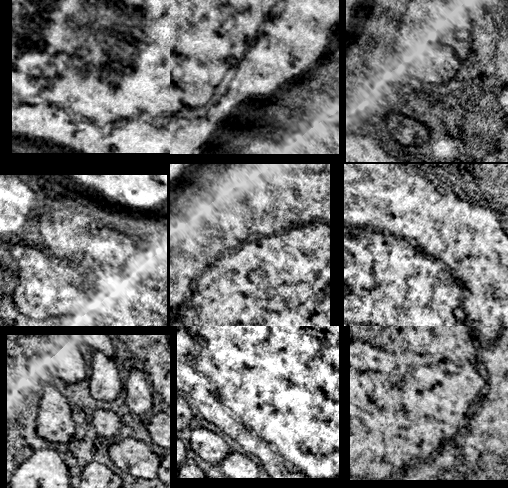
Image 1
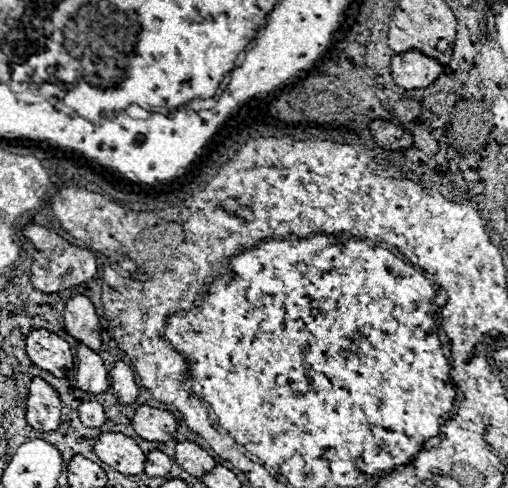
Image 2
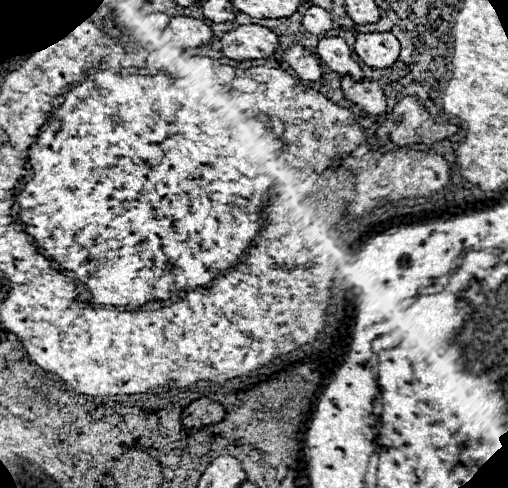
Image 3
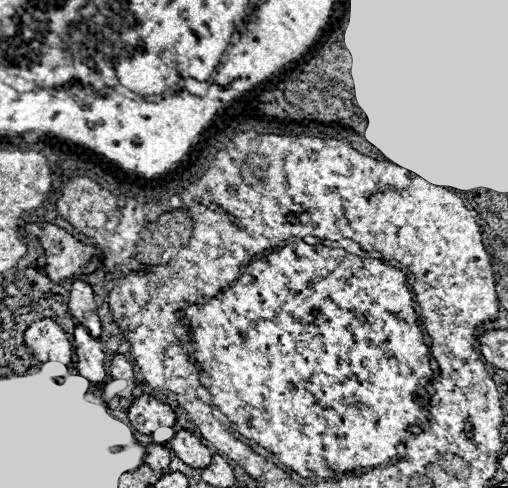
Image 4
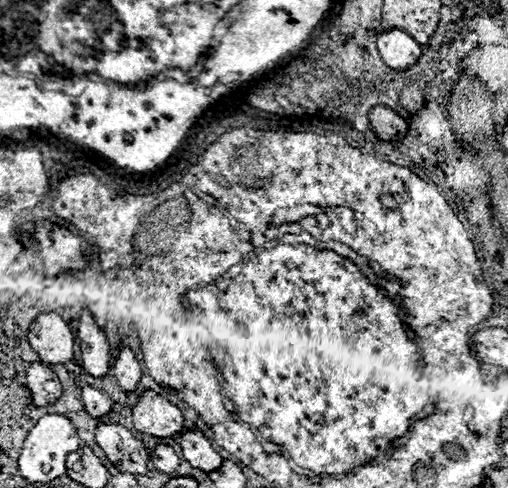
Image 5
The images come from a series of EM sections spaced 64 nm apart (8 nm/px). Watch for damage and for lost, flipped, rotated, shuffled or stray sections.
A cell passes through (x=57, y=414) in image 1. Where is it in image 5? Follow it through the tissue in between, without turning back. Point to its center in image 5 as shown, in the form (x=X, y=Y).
(x=44, y=386)

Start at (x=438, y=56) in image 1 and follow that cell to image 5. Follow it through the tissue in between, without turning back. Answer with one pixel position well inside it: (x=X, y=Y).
(x=399, y=51)

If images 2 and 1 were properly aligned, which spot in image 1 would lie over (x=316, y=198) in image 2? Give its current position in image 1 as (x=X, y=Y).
(x=314, y=192)

